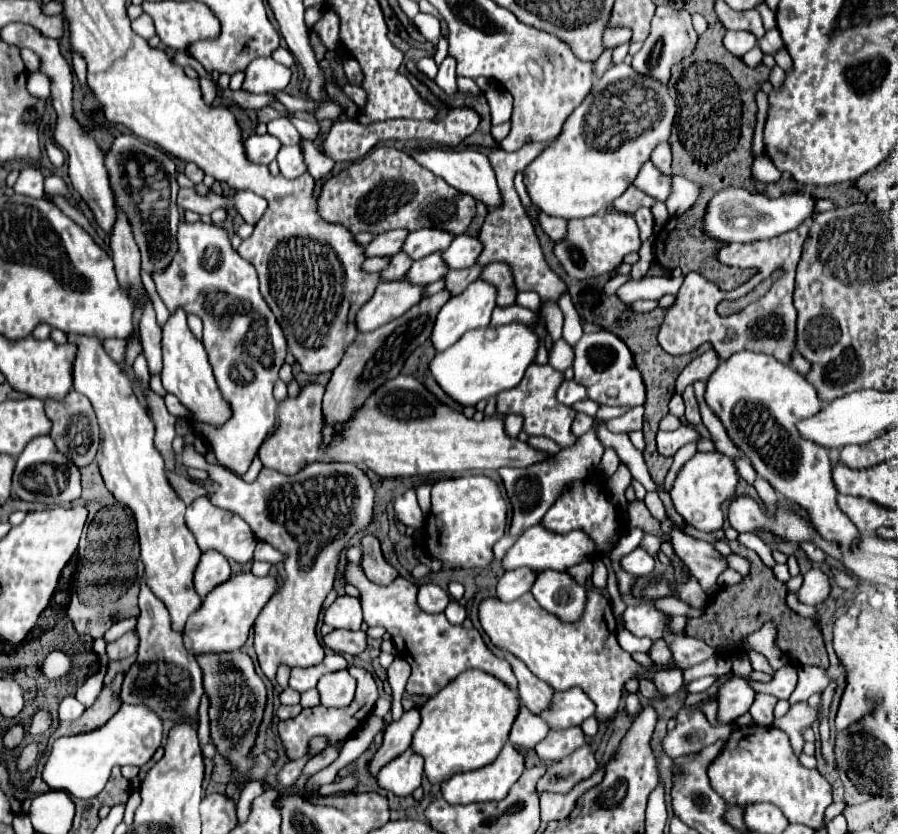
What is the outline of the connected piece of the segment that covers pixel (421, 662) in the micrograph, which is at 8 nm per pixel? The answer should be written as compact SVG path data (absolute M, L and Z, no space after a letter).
M348 563L342 575L344 575L346 583L354 585L360 591L364 621L370 627L376 627L376 625L384 627L386 633L390 633L390 637L398 649L398 655L410 663L412 675L406 685L408 693L432 697L440 689L444 689L452 679L456 679L462 671L468 671L468 669L480 669L488 675L494 675L506 687L512 687L516 691L516 677L514 677L510 665L504 659L498 659L486 647L478 629L464 629L462 625L452 625L452 623L448 623L444 613L430 615L418 607L418 603L416 603L418 585L416 583L412 583L404 577L398 577L392 583L392 587L380 587L380 585L368 581L362 567L356 563Z

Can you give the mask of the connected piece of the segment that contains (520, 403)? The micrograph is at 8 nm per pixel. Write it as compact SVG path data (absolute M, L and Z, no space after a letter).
M532 363L524 375L524 379L520 381L520 387L502 391L500 395L496 395L496 411L498 413L516 413L524 417L524 431L528 435L544 435L550 437L558 443L560 449L570 447L572 443L578 441L578 437L572 433L572 421L576 417L576 411L572 407L566 407L562 403L558 403L556 399L556 391L564 381L564 373L556 371L550 365L538 365Z

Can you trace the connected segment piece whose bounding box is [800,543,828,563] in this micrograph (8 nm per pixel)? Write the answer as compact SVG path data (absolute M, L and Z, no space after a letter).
M800 543L800 549L810 557L810 561L816 561L816 563L826 561L826 557L828 557L828 555L824 555L824 551L820 551L820 547L816 547L814 543Z

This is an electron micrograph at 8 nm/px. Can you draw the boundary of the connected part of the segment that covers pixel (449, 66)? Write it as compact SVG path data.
M450 55L440 63L438 67L438 75L436 75L436 83L446 91L446 93L456 93L456 59L452 59Z

